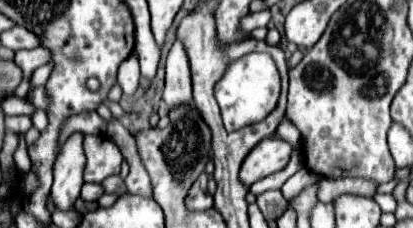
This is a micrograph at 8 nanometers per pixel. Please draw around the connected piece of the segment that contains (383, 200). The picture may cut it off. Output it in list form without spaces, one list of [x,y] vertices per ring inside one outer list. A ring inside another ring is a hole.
[[[375,194],[373,200],[381,206],[383,212],[395,212],[395,200],[391,194]]]

